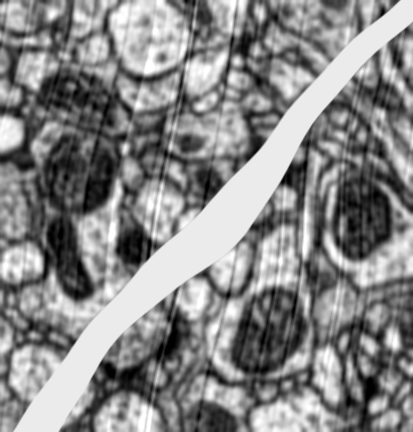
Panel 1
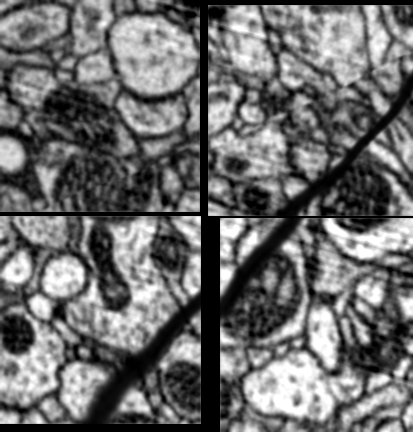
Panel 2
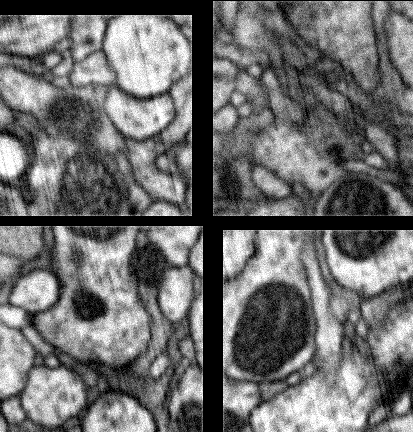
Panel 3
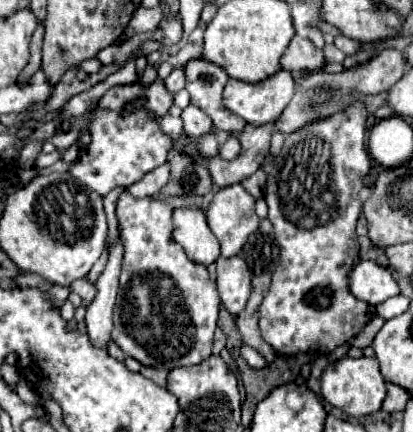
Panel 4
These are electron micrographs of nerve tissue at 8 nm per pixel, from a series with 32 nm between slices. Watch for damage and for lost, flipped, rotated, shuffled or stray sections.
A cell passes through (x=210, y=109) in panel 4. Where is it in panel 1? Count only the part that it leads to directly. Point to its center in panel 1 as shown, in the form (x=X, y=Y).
(x=202, y=72)

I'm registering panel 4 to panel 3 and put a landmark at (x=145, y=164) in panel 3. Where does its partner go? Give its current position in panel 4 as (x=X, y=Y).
(x=252, y=149)

